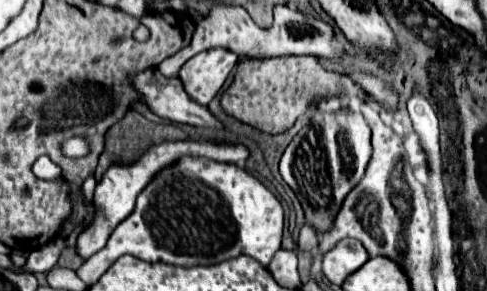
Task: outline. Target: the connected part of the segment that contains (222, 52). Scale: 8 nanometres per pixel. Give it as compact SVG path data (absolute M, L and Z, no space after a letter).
M213 47L191 57L179 71L187 95L199 105L209 105L233 71L237 59L237 53L223 47Z

